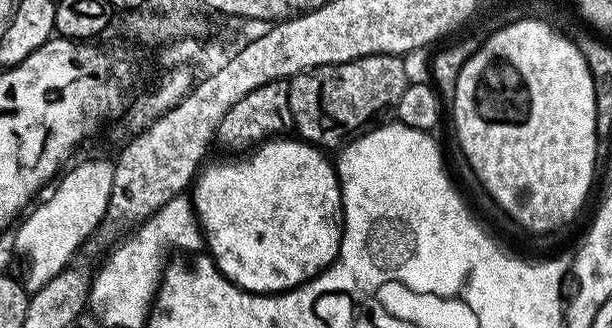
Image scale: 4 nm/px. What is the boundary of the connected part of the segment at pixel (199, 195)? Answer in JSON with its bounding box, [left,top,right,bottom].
[193,138,343,294]

